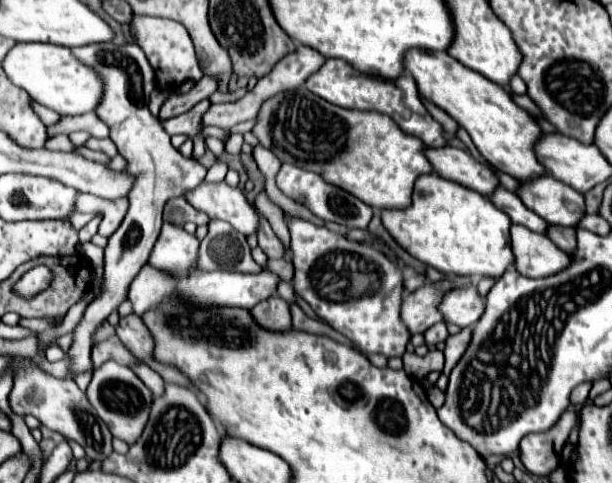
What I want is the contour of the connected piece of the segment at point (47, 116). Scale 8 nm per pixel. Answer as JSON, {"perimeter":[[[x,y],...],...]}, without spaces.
{"perimeter":[[[34,102],[32,108],[34,108],[34,112],[40,116],[40,120],[42,120],[46,126],[50,126],[50,124],[54,124],[54,122],[60,120],[60,116],[58,116],[54,110],[50,110],[50,108],[46,108],[46,106],[38,104],[38,102]]]}

